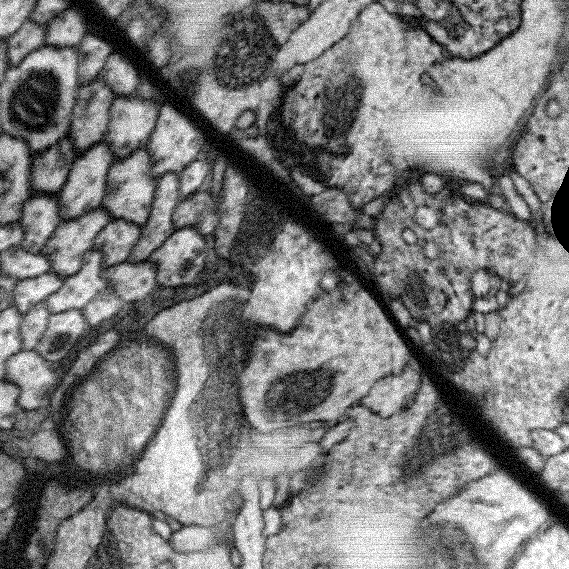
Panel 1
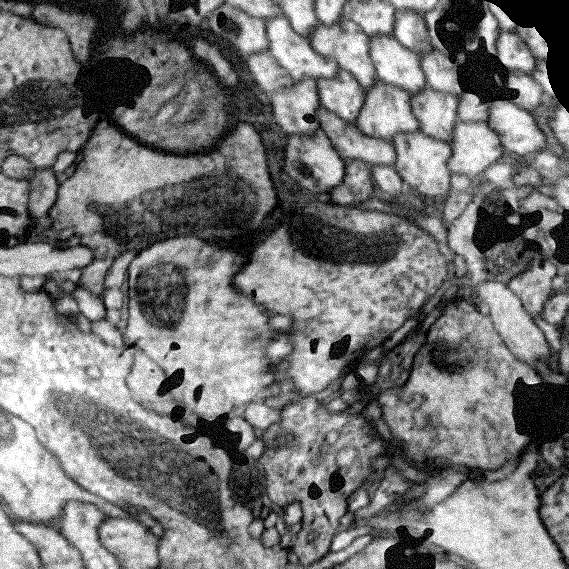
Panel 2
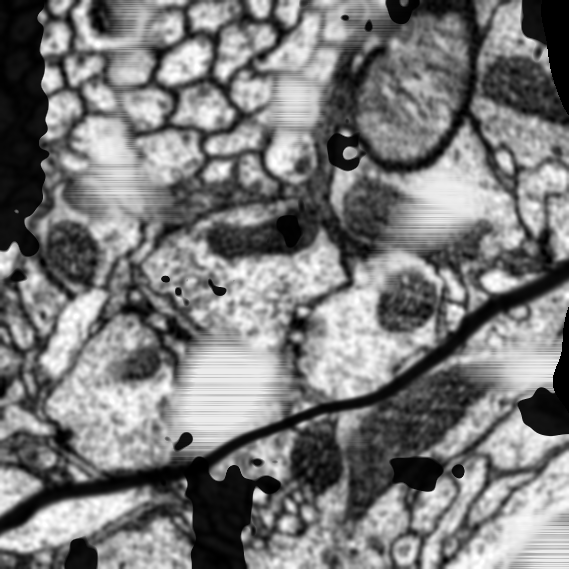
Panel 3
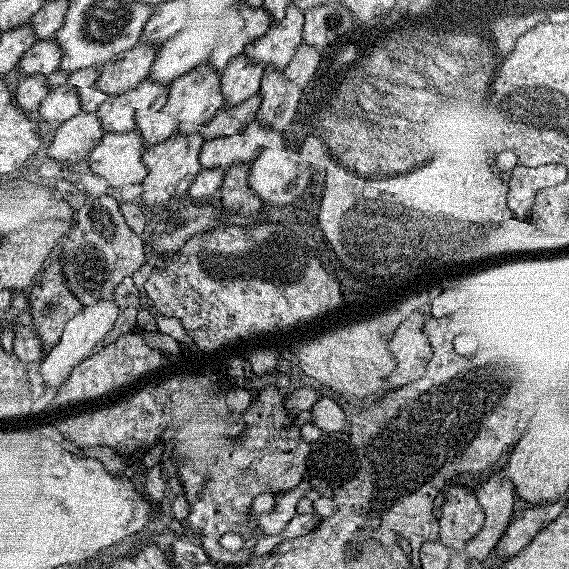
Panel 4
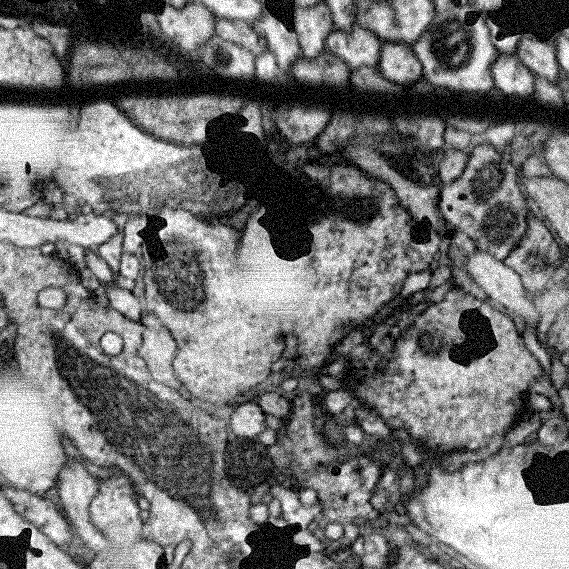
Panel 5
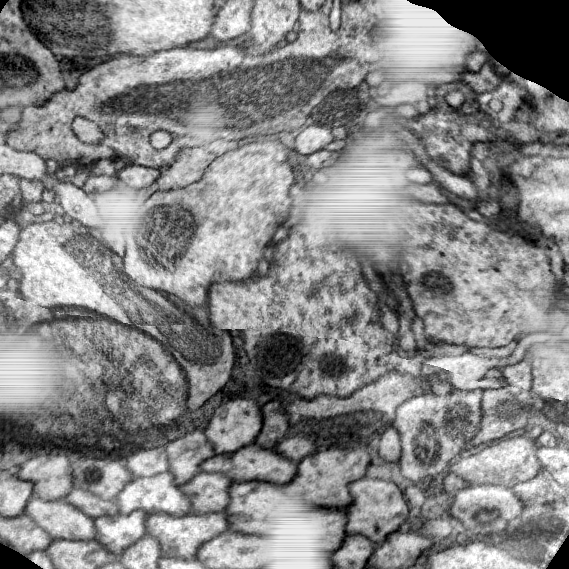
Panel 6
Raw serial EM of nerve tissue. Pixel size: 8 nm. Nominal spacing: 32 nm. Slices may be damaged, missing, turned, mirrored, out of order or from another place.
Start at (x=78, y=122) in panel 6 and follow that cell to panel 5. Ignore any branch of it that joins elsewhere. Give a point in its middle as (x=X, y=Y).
(x=52, y=298)

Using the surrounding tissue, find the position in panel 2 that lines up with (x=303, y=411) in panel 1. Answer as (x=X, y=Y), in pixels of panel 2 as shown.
(x=141, y=304)

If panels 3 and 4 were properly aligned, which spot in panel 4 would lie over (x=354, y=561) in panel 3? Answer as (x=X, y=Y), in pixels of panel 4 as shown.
(x=381, y=554)

